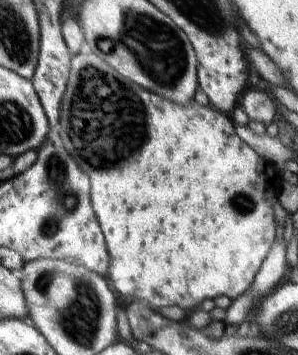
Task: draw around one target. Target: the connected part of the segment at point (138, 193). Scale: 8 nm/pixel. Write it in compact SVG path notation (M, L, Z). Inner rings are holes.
M93 52L90 54L74 54L70 65L69 81L66 83L63 103L61 103L61 117L59 117L59 135L63 139L63 147L67 153L75 159L79 169L87 173L91 181L91 203L97 215L97 221L103 229L103 235L109 252L109 269L107 275L113 281L113 287L117 293L125 295L128 302L141 301L147 303L151 308L169 307L177 305L181 309L195 310L205 299L215 299L215 297L229 297L237 299L243 295L251 285L265 261L273 242L276 240L277 224L274 218L273 202L278 198L282 176L278 168L255 153L247 143L243 143L235 131L235 123L226 114L217 111L212 106L203 106L191 100L189 103L173 103L159 95L135 85L133 81L121 77L117 71L113 71L103 59L99 59ZM103 105L109 105L113 109L103 109Z

